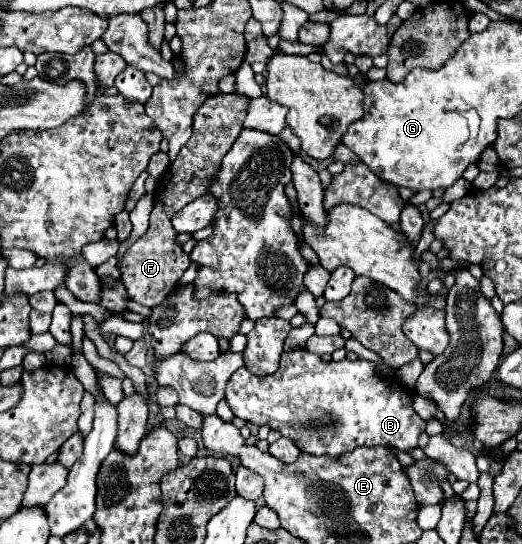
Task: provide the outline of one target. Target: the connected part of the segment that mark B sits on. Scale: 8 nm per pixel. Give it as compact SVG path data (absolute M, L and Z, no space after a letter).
M304 348L284 352L280 368L270 376L254 376L244 366L226 386L226 402L234 416L256 426L280 430L302 452L342 456L356 446L390 446L410 452L418 446L426 422L412 408L412 392L394 378L382 378L374 362L324 362Z

